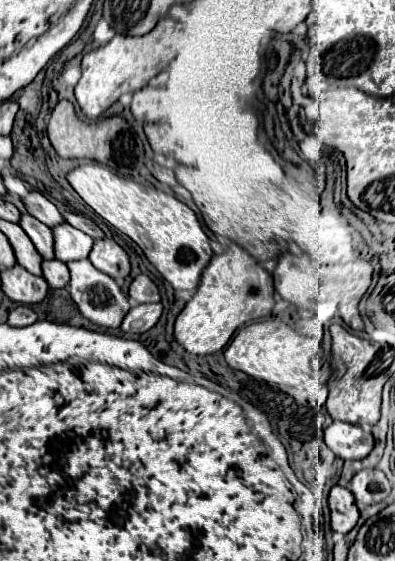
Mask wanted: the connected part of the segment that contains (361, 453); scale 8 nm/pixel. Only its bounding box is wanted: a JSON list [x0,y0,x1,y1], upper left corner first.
[326,422,374,460]

